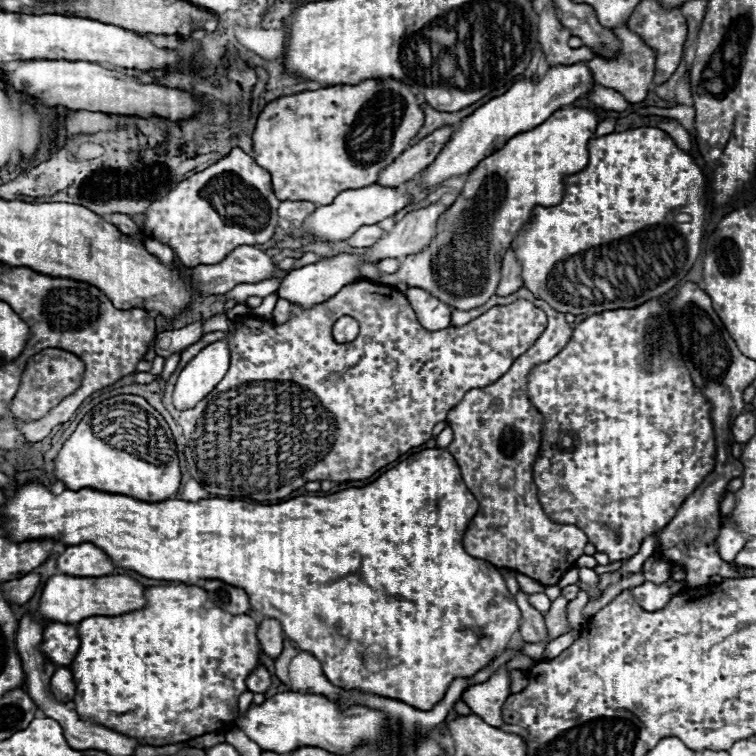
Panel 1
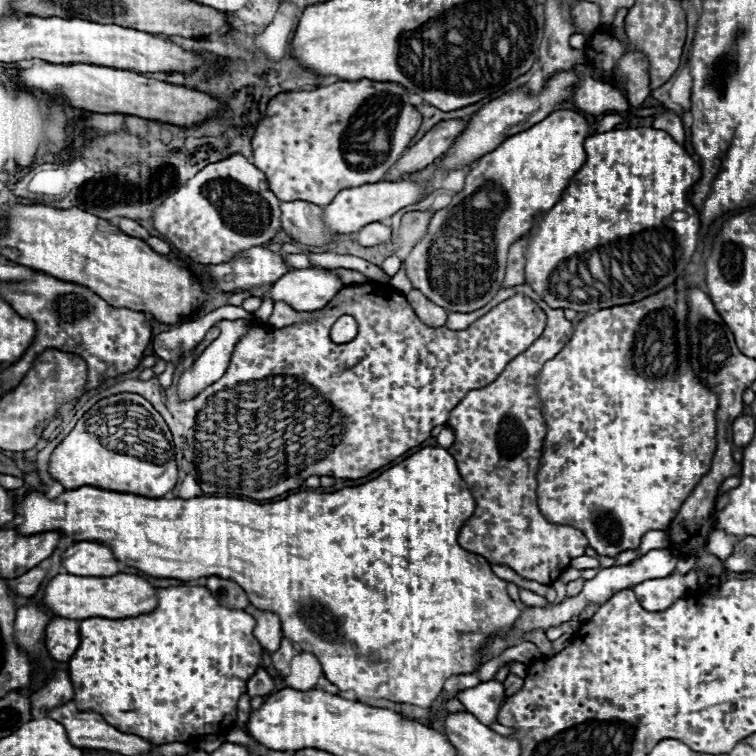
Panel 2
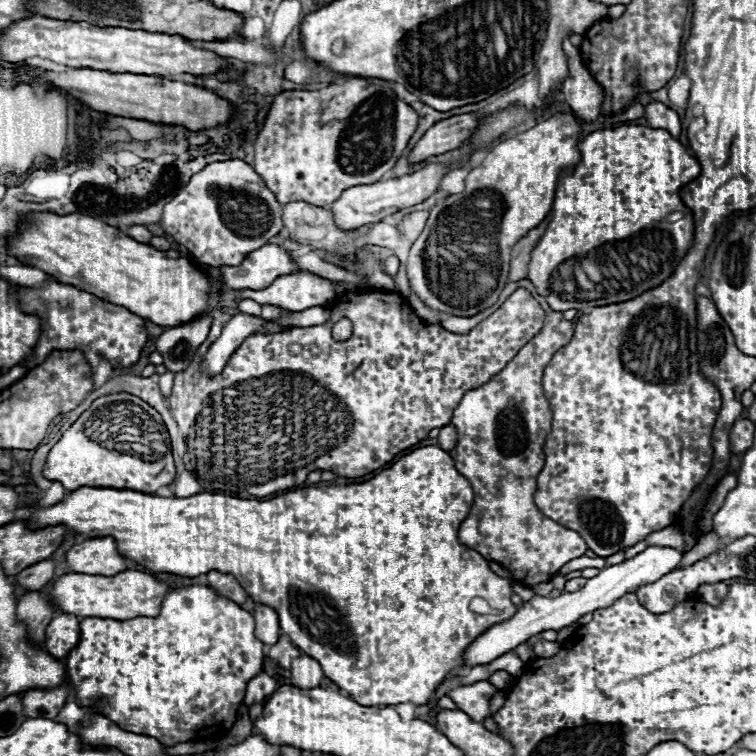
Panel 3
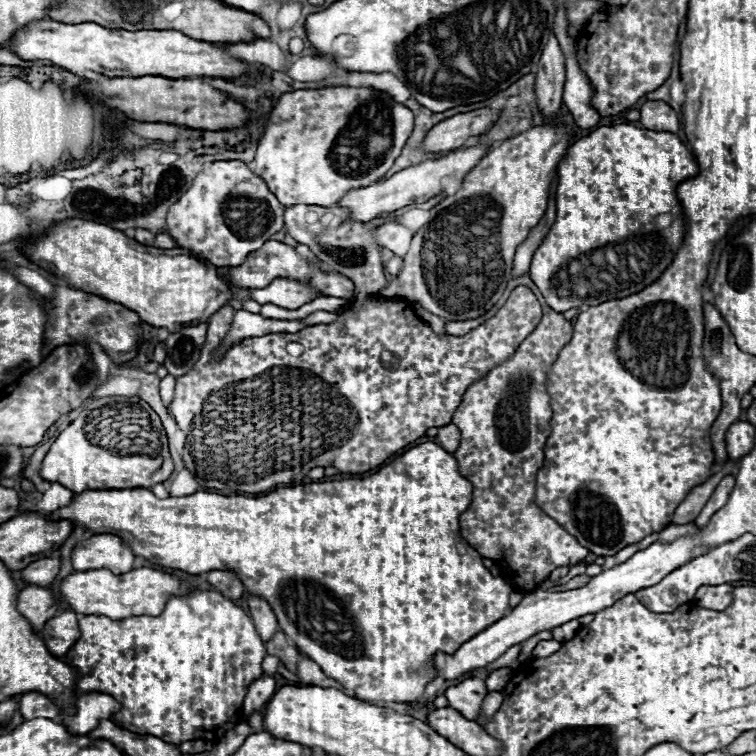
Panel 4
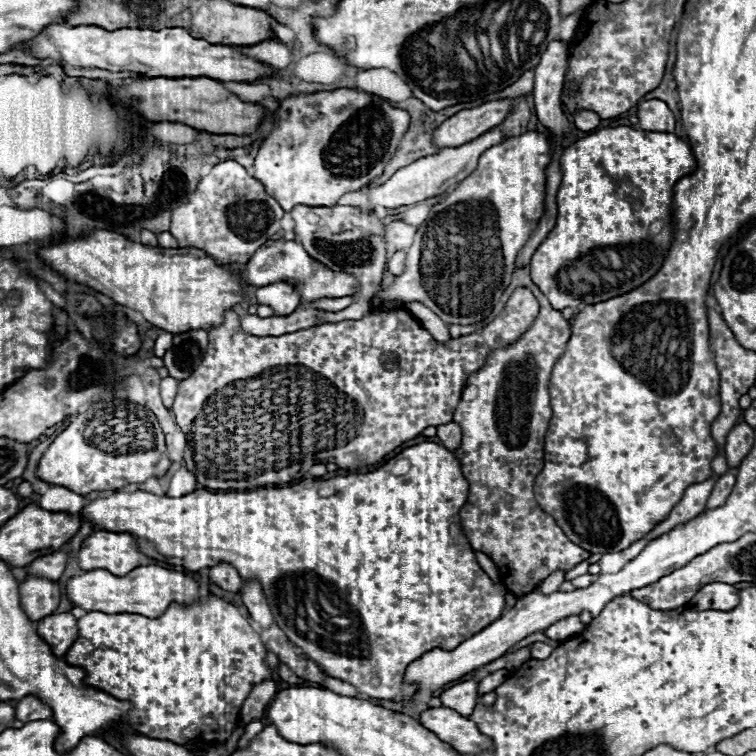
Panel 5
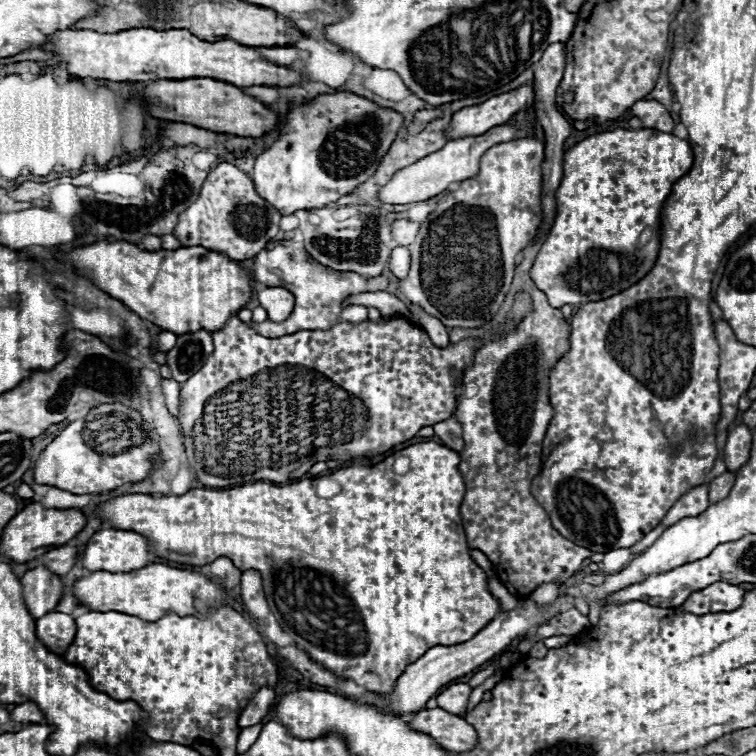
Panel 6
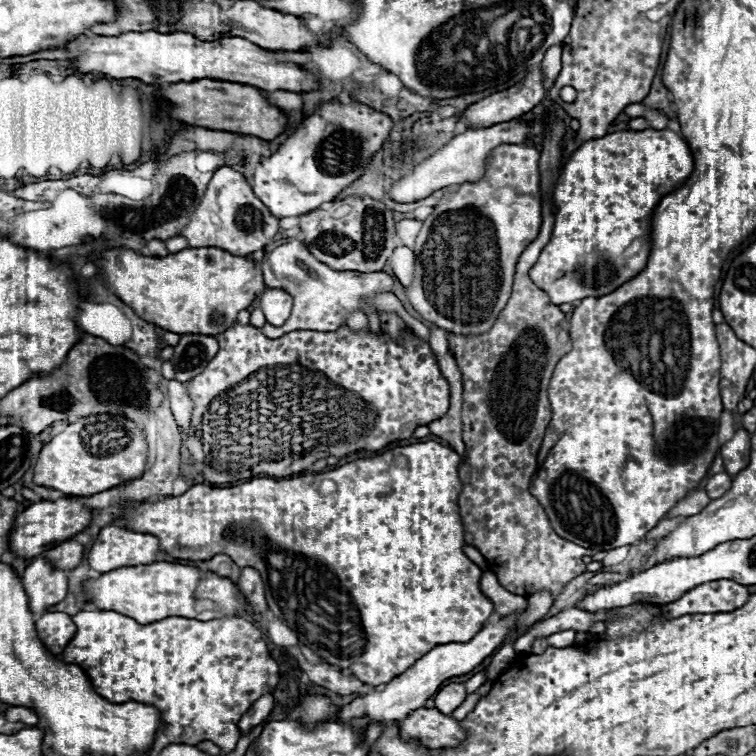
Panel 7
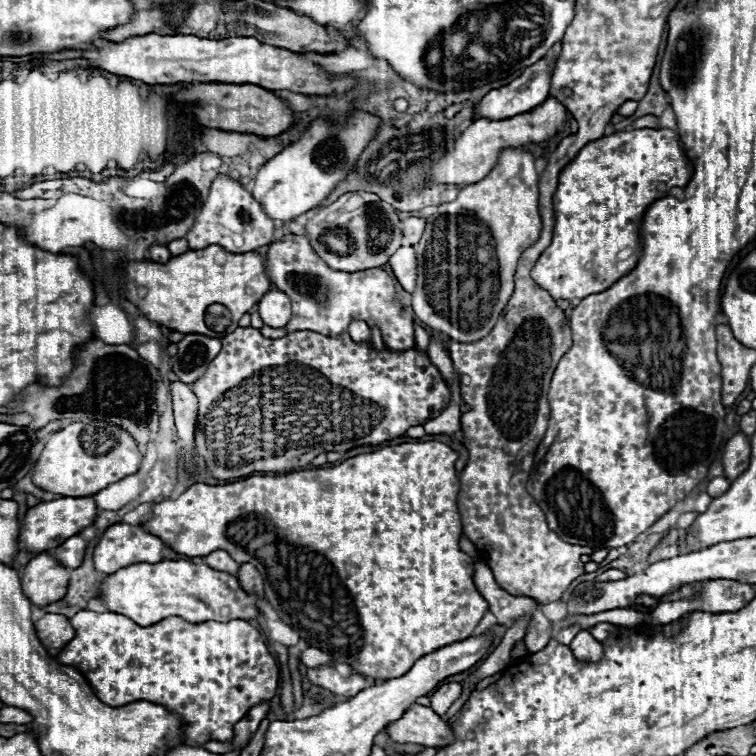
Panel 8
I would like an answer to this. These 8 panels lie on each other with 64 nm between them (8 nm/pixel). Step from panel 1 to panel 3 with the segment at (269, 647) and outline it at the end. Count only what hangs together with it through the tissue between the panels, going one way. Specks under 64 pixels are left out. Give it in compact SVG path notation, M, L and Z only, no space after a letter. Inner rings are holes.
M256 604L254 618L256 618L256 638L262 640L266 646L274 646L280 638L278 614L268 606Z

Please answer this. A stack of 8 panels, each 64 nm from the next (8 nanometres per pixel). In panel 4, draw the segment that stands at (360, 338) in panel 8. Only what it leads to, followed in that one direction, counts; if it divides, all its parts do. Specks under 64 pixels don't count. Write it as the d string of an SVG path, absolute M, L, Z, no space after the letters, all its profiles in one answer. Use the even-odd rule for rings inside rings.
M294 204L286 208L284 222L288 234L298 242L306 244L322 262L326 262L332 270L352 278L356 284L356 294L352 296L352 306L362 304L368 296L378 294L382 288L388 286L384 276L384 262L378 250L378 244L372 238L374 226L370 222L346 222L344 208L324 208L324 206L308 206L308 204ZM316 310L312 314L308 314L304 318L306 324L328 324L328 320L336 320L334 312L324 312L324 310Z

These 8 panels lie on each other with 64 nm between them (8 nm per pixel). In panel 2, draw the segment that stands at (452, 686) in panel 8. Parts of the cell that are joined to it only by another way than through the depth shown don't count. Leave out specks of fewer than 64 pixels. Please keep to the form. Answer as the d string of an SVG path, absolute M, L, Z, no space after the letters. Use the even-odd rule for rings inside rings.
M500 680L480 682L474 688L458 692L456 698L466 706L466 712L474 714L482 724L494 724L504 694L504 684Z

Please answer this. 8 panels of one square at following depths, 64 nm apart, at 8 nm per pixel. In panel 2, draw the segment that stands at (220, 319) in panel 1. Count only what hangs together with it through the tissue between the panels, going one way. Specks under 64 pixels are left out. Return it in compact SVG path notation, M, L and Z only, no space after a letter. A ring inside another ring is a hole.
M220 320L216 326L222 334L196 358L196 362L180 376L178 398L192 400L210 384L220 380L230 364L232 348L248 328L248 320Z

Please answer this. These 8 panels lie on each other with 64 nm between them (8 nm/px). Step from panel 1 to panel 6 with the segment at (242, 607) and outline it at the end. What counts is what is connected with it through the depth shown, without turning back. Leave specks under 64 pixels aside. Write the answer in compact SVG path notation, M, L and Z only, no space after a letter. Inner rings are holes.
M218 558L212 564L208 564L208 568L210 568L210 576L216 582L222 582L228 590L232 590L232 588L236 588L240 584L242 572L228 558Z

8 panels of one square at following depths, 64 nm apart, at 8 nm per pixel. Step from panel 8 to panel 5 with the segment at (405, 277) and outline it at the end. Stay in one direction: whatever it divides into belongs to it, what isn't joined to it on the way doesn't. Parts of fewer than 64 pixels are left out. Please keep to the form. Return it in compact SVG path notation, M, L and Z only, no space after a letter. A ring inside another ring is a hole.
M396 252L390 260L388 260L388 270L398 276L404 270L404 260L406 260L406 252Z

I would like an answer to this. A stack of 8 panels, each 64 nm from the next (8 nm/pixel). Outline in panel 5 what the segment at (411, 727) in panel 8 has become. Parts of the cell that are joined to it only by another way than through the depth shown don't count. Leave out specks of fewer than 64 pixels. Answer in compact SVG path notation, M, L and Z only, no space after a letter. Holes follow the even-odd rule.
M430 708L422 712L420 722L426 728L432 728L440 740L448 740L452 748L460 748L464 754L480 754L492 748L492 740L482 734L472 720L460 716L456 710Z

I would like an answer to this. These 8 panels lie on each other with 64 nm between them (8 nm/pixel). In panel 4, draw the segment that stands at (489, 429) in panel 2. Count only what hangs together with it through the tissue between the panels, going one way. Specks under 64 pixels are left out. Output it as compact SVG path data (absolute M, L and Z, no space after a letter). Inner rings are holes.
M524 274L508 282L508 288L504 290L498 304L482 318L450 320L446 322L446 332L460 336L474 330L480 320L490 318L506 302L516 286L528 286L538 296L544 310L542 322L506 362L496 366L466 390L462 404L454 412L452 424L458 426L462 434L454 458L458 460L460 474L474 486L474 500L460 516L460 534L478 554L498 564L502 576L514 586L514 590L532 592L558 566L576 564L588 556L588 548L584 548L572 534L568 534L556 520L546 516L534 504L536 474L544 464L544 444L550 436L552 418L552 408L548 404L550 396L546 392L546 374L560 348L570 342L572 322L568 322L560 312L554 312L532 284L530 276Z

